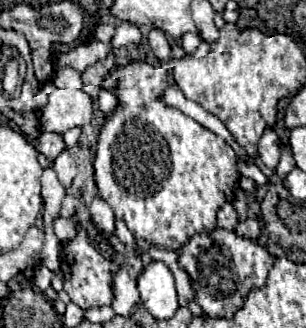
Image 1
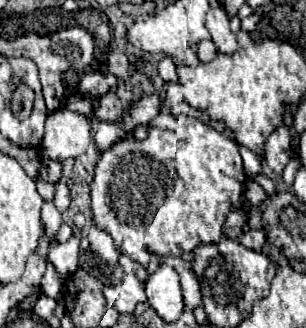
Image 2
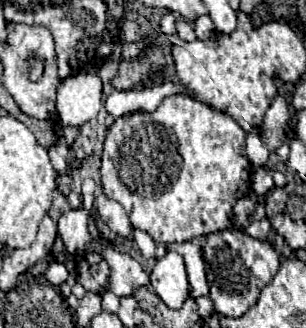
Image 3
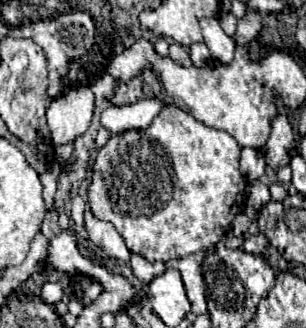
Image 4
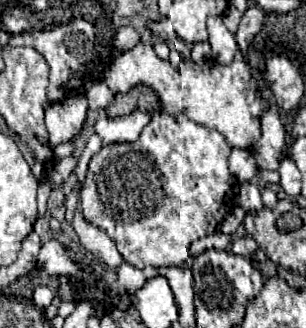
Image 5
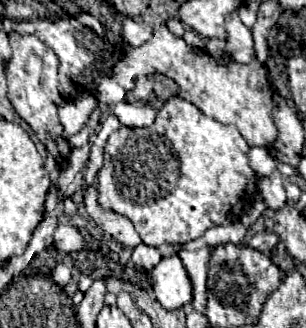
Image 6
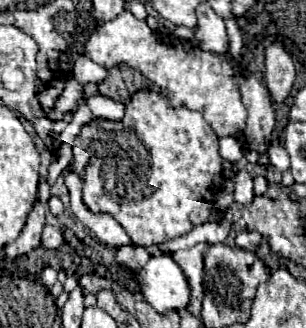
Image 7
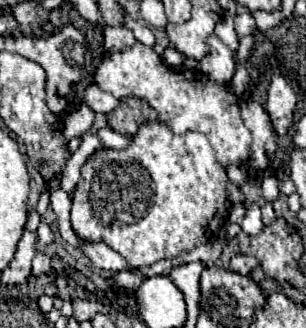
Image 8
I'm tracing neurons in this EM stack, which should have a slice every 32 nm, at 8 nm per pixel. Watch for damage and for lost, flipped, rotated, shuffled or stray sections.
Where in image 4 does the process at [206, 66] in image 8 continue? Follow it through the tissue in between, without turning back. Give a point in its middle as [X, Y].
[222, 46]

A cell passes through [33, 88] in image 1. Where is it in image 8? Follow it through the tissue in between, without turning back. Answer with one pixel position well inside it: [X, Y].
[19, 88]

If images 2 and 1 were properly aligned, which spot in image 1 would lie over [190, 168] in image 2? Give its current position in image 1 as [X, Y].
[185, 162]

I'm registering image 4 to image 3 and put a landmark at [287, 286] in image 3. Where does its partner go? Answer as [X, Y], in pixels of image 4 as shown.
[281, 298]

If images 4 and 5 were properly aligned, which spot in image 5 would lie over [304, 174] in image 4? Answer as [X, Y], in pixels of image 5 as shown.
[294, 178]

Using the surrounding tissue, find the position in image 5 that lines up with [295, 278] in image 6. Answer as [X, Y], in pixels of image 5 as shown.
[278, 284]

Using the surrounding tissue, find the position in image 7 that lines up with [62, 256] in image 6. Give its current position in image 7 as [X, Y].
[49, 254]

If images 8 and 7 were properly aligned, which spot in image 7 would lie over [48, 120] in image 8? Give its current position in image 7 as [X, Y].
[40, 91]

